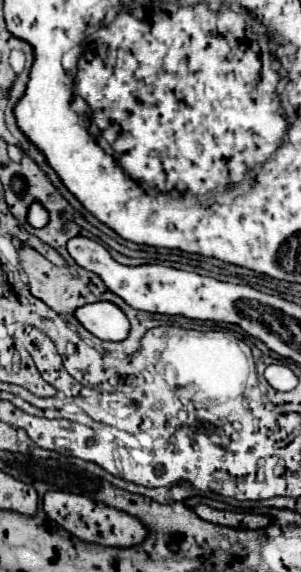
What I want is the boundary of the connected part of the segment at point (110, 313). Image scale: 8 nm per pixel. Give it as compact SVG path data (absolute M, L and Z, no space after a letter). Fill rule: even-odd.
M94 302L76 308L74 318L100 340L124 340L130 330L126 314L112 302Z

